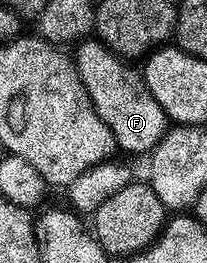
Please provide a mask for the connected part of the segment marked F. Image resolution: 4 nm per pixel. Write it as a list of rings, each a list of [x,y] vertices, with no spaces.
[[[84,40],[75,47],[74,61],[76,71],[86,88],[96,114],[110,128],[117,147],[132,154],[147,155],[156,147],[170,129],[170,120],[164,109],[154,100],[146,88],[143,77],[131,70],[125,59],[111,53],[99,40]]]

